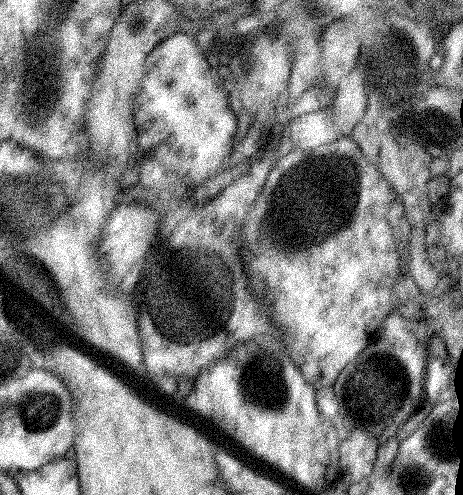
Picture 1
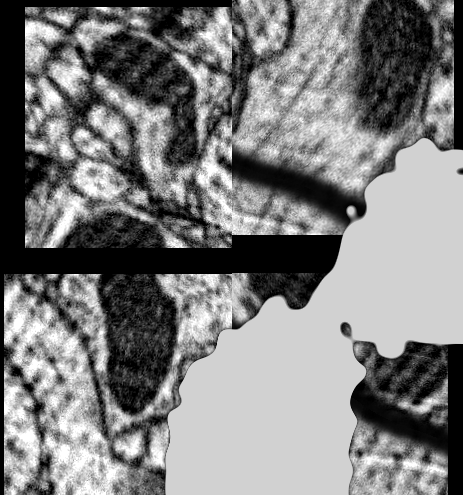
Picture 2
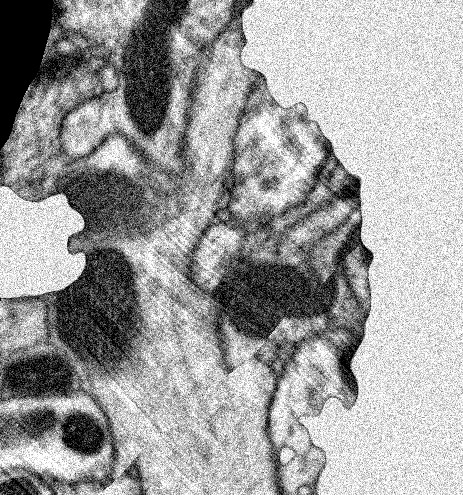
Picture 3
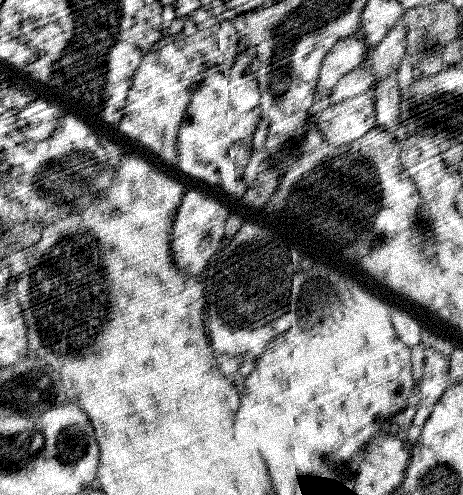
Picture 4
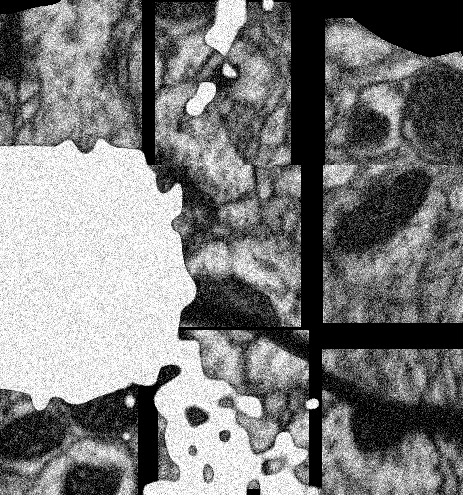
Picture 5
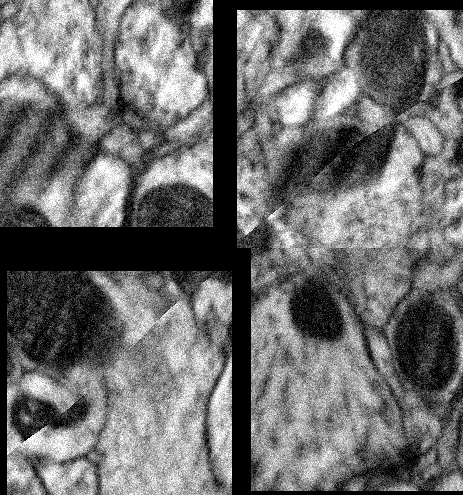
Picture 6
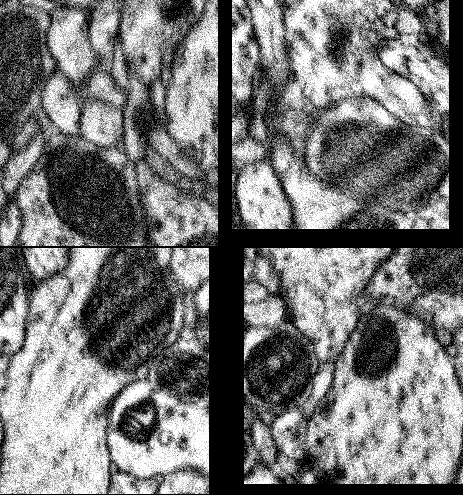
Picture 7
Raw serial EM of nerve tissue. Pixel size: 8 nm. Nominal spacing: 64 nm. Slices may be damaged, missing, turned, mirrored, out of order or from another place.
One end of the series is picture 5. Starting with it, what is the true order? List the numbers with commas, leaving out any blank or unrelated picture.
5, 6, 7, 1, 3, 4, 2

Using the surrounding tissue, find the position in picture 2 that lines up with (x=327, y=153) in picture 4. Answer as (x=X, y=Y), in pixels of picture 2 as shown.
(x=123, y=208)

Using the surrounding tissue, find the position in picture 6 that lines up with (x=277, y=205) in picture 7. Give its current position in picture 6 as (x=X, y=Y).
(x=93, y=189)

